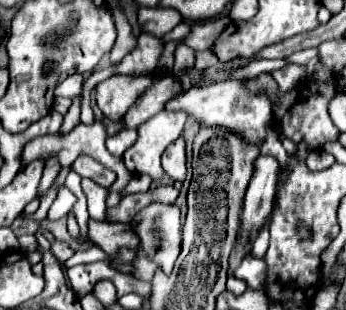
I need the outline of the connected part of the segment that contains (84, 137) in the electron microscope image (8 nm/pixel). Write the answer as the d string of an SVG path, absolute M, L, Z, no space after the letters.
M93 122L93 124L79 124L75 126L67 136L59 136L59 134L49 134L49 136L39 136L35 140L31 140L25 150L23 150L23 164L29 164L37 158L41 160L49 160L51 156L59 156L59 162L63 168L69 168L71 162L81 156L81 154L89 154L91 158L95 158L97 162L101 162L103 166L106 166L108 169L113 170L117 174L115 182L108 188L109 194L107 197L107 208L116 206L121 200L121 190L129 183L129 180L132 178L132 174L126 169L122 158L115 157L111 155L107 148L105 148L105 140L107 140L107 128L103 122Z

